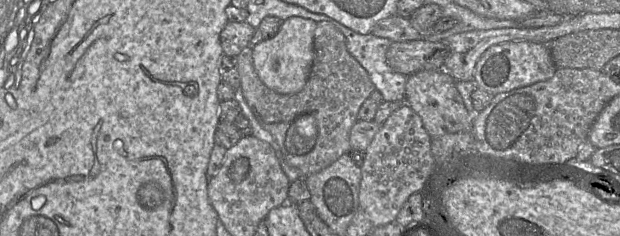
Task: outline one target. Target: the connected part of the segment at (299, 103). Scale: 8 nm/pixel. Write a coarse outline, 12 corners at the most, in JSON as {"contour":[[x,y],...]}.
{"contour":[[317,22],[301,91],[276,93],[235,58],[240,89],[302,178],[352,150],[376,89],[345,36]]}

